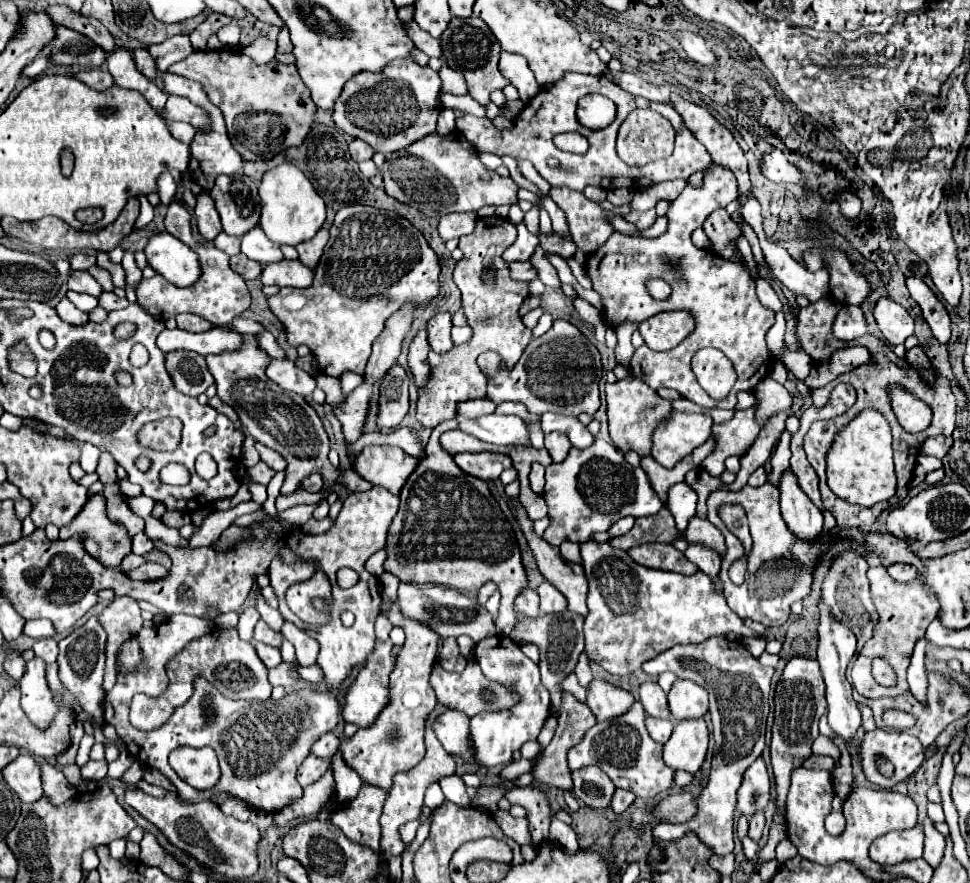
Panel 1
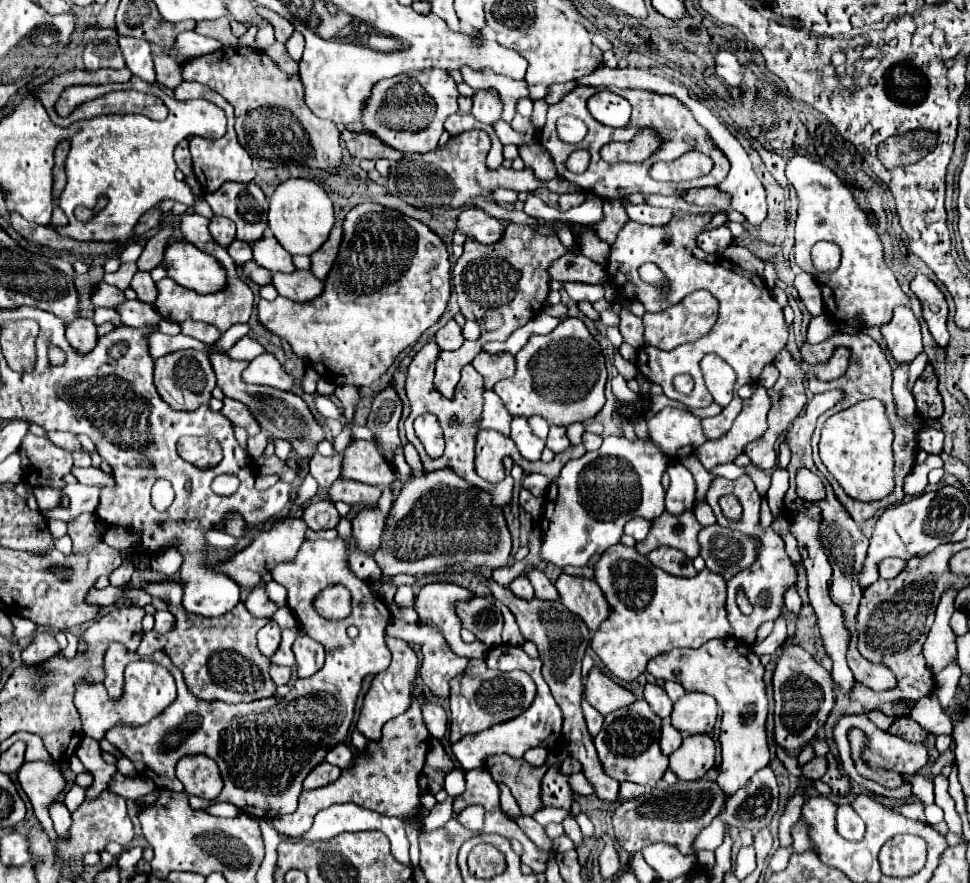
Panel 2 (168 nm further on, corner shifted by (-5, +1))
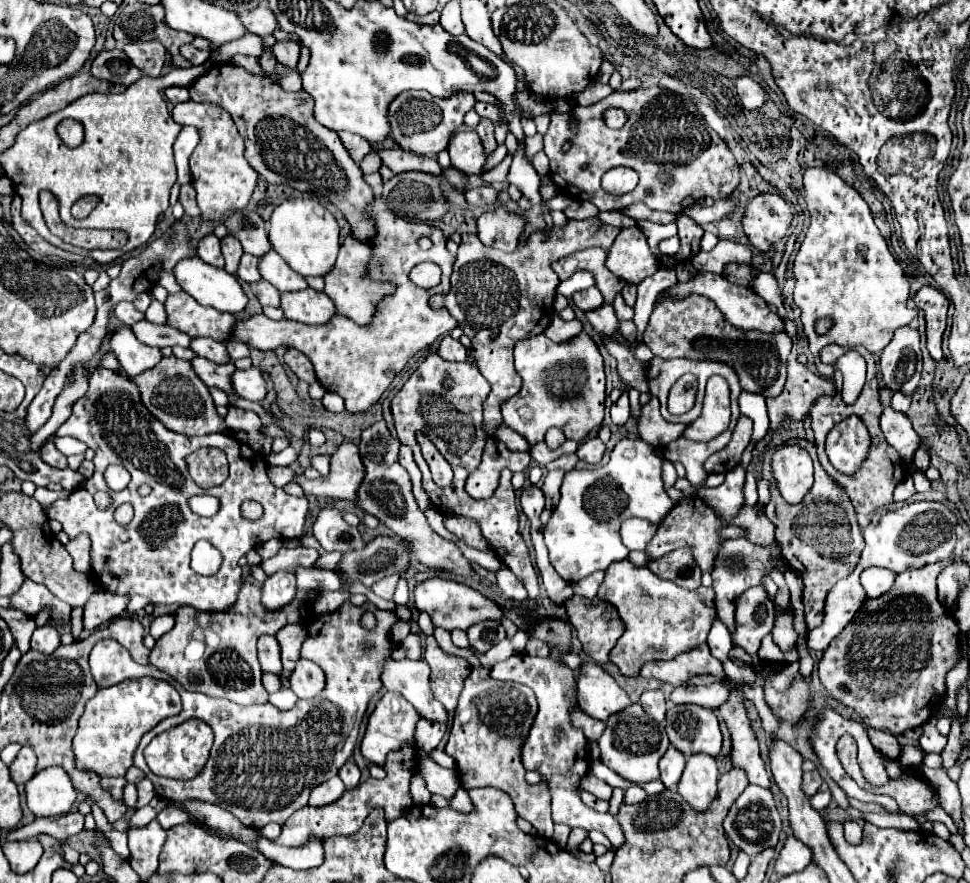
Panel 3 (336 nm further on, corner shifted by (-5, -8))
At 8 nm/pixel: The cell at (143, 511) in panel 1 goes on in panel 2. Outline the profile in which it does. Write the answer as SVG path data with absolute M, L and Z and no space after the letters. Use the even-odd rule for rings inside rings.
M73 468L73 474L75 478L81 482L81 484L105 484L105 486L115 486L114 478L111 474L105 474L97 468Z

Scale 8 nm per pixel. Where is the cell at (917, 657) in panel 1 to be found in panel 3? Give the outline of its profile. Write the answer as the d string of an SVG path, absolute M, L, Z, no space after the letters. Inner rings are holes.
M929 719L929 723L925 723L921 729L923 729L923 735L919 739L919 745L925 753L941 753L945 749L945 743L947 743L947 737L943 737L939 731L937 731L937 719Z

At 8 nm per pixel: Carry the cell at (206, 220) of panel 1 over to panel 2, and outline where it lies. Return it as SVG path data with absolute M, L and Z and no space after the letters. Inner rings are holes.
M223 216L211 218L209 232L211 232L213 240L219 242L221 246L229 246L229 242L235 240L235 226L233 226L233 222L229 222L229 218L223 218Z

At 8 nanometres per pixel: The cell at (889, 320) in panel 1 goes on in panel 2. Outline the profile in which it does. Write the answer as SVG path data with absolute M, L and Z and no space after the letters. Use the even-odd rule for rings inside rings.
M897 306L891 322L881 326L881 334L897 362L911 362L921 350L921 326L911 308Z

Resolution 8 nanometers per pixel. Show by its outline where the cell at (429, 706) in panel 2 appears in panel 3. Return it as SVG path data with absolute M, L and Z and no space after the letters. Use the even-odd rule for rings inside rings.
M389 653L383 663L383 685L387 691L401 693L425 719L447 721L445 707L431 693L429 673L425 659L393 659Z

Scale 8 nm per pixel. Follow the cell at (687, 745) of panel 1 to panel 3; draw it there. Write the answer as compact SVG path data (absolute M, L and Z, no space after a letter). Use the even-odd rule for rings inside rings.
M691 755L683 771L677 793L697 811L705 813L717 797L717 763L709 755Z

